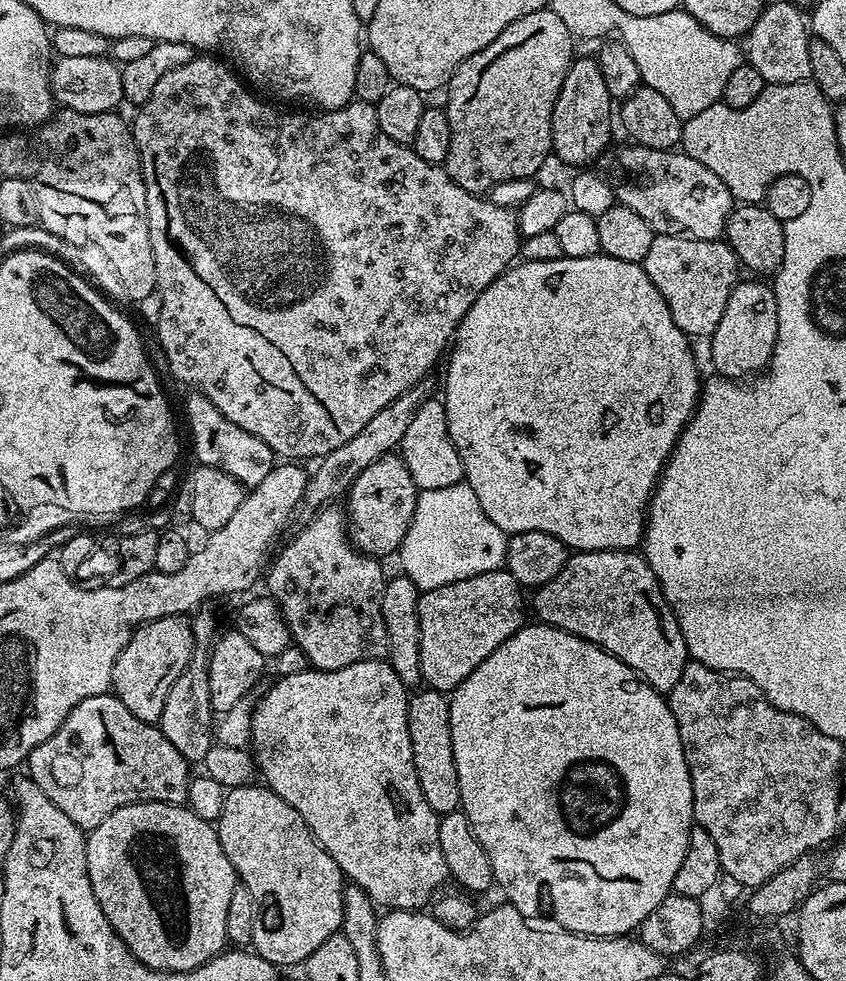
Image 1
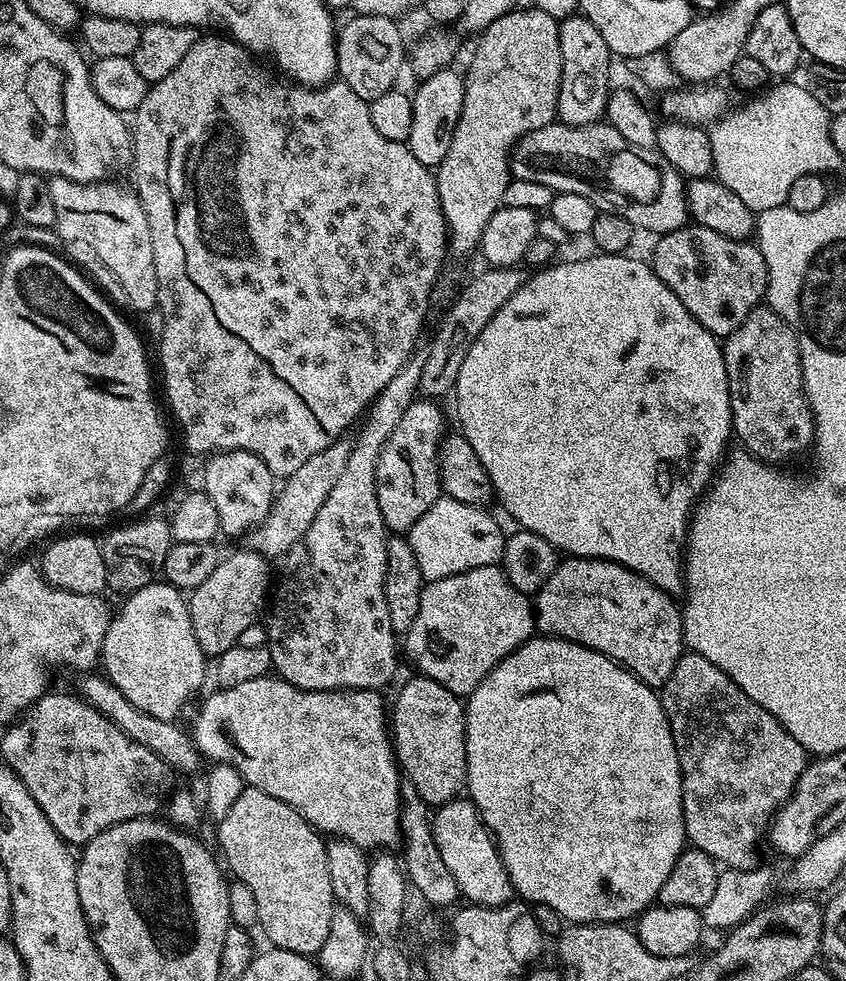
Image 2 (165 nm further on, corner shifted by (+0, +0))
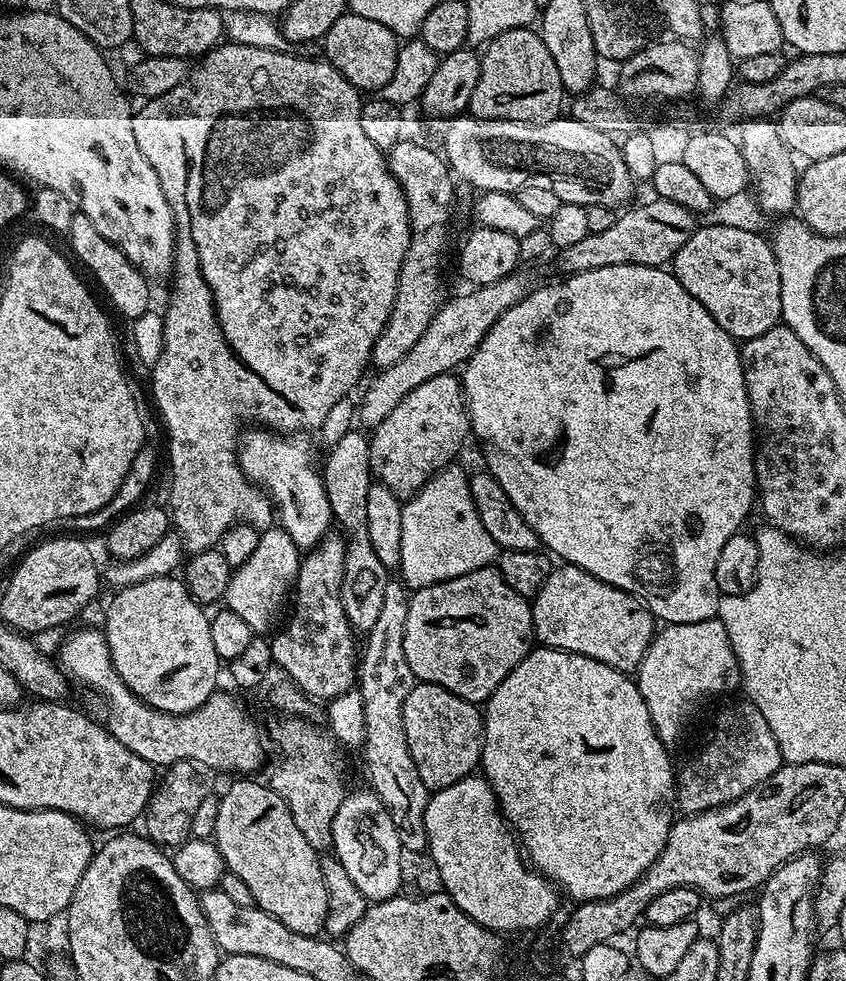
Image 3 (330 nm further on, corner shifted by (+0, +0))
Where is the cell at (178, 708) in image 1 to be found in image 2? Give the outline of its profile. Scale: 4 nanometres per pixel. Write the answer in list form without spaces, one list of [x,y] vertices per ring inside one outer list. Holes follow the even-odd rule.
[[[242,548],[230,556],[225,555],[217,569],[202,582],[201,586],[194,588],[188,596],[188,609],[190,610],[191,626],[194,629],[194,636],[198,639],[198,644],[202,648],[205,657],[215,658],[221,656],[226,650],[236,643],[239,643],[240,636],[247,626],[254,624],[258,619],[258,614],[263,606],[268,602],[266,594],[270,592],[272,577],[270,578],[269,561],[249,548]]]

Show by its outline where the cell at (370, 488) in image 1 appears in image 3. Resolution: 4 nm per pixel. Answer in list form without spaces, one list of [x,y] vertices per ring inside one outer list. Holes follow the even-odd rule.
[[[456,374],[430,378],[430,382],[422,382],[390,410],[386,419],[371,433],[370,466],[373,477],[379,483],[386,485],[390,491],[401,498],[411,498],[424,487],[427,480],[431,480],[441,468],[449,467],[452,460],[460,452],[464,439],[469,439],[470,421],[468,419],[468,404],[464,400],[464,386],[461,377]]]

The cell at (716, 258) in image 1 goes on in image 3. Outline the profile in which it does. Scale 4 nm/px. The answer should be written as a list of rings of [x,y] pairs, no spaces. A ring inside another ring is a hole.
[[[708,222],[705,228],[704,225],[697,227],[695,234],[686,242],[686,246],[682,246],[682,250],[678,250],[678,254],[670,262],[672,275],[678,278],[678,282],[682,282],[682,286],[691,296],[698,298],[698,302],[702,302],[702,306],[706,306],[706,310],[710,310],[710,318],[714,318],[714,322],[718,322],[718,326],[722,326],[722,330],[729,332],[737,342],[758,338],[758,334],[766,334],[766,330],[777,327],[782,320],[782,278],[778,274],[778,262],[774,258],[774,250],[771,243],[765,237],[763,240],[760,235],[759,231],[738,230],[737,227]]]

